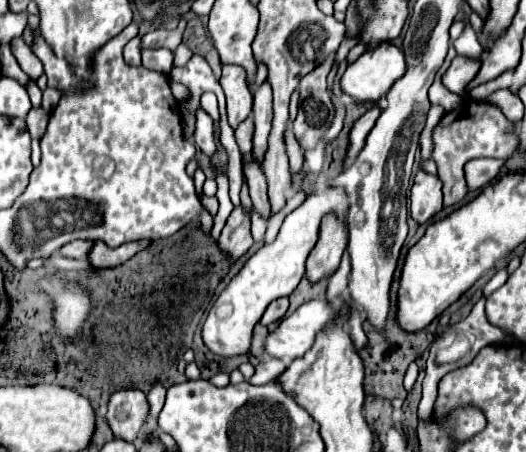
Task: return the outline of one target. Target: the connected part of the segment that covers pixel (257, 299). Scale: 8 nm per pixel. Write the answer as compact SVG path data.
M329 186L323 192L313 192L299 208L287 214L281 232L277 234L277 240L255 252L213 304L203 324L203 342L207 344L207 348L219 356L245 354L251 358L251 364L257 364L259 360L253 358L253 354L249 354L253 326L261 320L265 308L273 300L289 296L305 276L305 260L319 240L321 220L327 214L335 214L339 220L345 220L347 212L349 196L343 192L343 188Z

